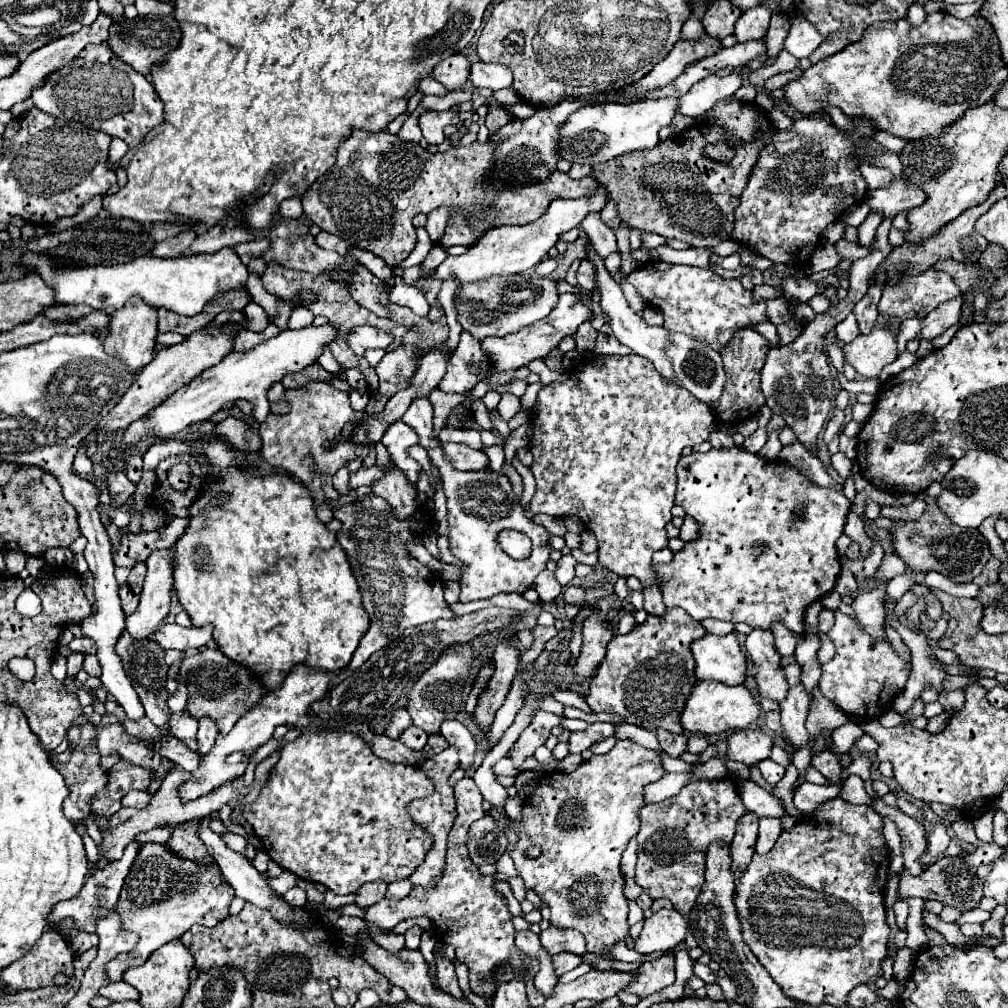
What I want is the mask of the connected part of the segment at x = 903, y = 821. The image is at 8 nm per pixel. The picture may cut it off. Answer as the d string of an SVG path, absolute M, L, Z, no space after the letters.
M880 798L874 800L872 808L880 814L880 816L890 816L898 830L900 830L900 836L904 840L904 868L910 872L910 874L920 874L924 870L924 866L918 862L918 858L922 856L922 852L926 850L924 848L924 842L926 842L926 830L922 824L918 824L914 818L906 816L902 810L896 810L896 808L890 808L886 806Z

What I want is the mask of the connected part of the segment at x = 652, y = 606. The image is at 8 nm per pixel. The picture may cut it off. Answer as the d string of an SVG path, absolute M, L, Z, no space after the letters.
M650 586L650 588L644 590L644 610L652 616L664 616L666 606L662 602L658 586Z

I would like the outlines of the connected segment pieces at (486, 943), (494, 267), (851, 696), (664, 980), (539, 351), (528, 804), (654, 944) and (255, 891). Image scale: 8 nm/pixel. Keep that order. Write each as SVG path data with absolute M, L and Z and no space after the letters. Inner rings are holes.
M468 776L456 784L454 796L456 796L458 816L456 816L454 826L448 834L448 852L446 852L444 872L442 872L438 884L434 884L434 888L412 888L412 892L402 900L382 898L380 902L364 908L362 920L366 924L378 926L382 930L392 930L398 922L402 922L406 918L418 918L418 916L430 918L434 922L435 930L438 932L437 938L440 938L440 942L452 944L456 948L456 958L460 958L470 968L472 992L476 992L484 998L492 998L496 992L496 988L492 984L492 970L498 964L502 964L504 960L516 958L522 952L514 944L516 930L510 922L508 904L492 888L496 878L494 876L480 876L478 866L472 864L468 850L466 850L466 836L468 836L470 824L480 820L482 816L486 816L486 812L482 808L484 798L478 792L474 780ZM482 978L486 978L484 984L480 984Z
M600 186L596 190L594 196L588 196L588 198L576 198L576 200L554 200L548 210L534 222L528 222L528 224L522 224L522 226L498 226L498 228L490 228L474 246L468 248L466 254L462 256L448 256L432 274L428 274L420 288L424 292L430 290L432 282L438 278L442 282L446 282L448 278L454 278L456 284L468 284L468 282L480 282L480 280L486 280L486 278L492 278L492 276L510 276L510 274L522 274L526 270L530 270L532 266L540 264L548 250L556 244L558 236L566 230L572 230L576 228L582 218L588 214L588 212L600 212L606 204L608 196L606 196L606 190Z
M836 610L836 622L828 636L836 646L834 658L822 668L822 694L832 700L848 718L858 724L880 718L892 700L904 690L910 676L910 662L904 660L888 638L872 638L860 620Z
M664 954L658 960L644 962L632 972L630 984L624 988L624 992L636 994L638 998L650 996L666 986L674 984L674 956Z
M560 294L556 308L548 314L548 318L520 330L518 334L506 336L506 338L498 338L498 336L488 336L484 340L480 340L480 346L484 348L484 354L490 358L490 366L492 372L508 372L508 370L518 370L520 366L536 360L536 358L544 358L554 346L558 346L558 342L570 334L576 334L576 328L586 322L592 316L592 310L582 306L576 298L576 294Z
M618 740L616 746L602 754L602 756L592 756L590 760L582 762L574 772L570 774L562 774L558 770L554 772L546 772L540 776L538 784L536 784L536 792L532 796L528 796L528 800L524 802L524 808L522 808L522 816L524 816L524 826L522 830L518 830L520 834L520 840L516 844L516 848L512 850L512 860L516 864L516 870L518 874L524 878L524 884L526 888L532 888L544 902L548 902L550 910L552 910L552 916L550 916L550 924L552 926L560 926L560 928L576 928L584 938L586 938L586 950L592 952L592 954L598 954L598 956L604 956L608 960L614 960L608 952L610 948L618 942L618 940L626 940L628 938L628 922L626 922L626 916L628 916L628 902L626 902L626 896L624 896L624 874L620 872L620 856L622 852L626 850L628 846L628 840L632 836L636 836L638 828L640 828L640 820L638 820L638 810L644 806L642 802L642 788L654 780L658 780L660 776L664 774L664 768L662 768L662 762L660 762L660 756L648 748L642 748L630 740ZM530 846L540 846L542 848L542 854L538 858L528 858L526 856L526 850Z
M658 910L650 918L646 918L640 938L634 942L634 950L640 954L652 952L668 952L678 942L682 942L688 934L686 918L672 910Z
M210 816L200 820L198 836L200 836L200 840L206 844L210 856L214 858L214 862L220 866L222 876L226 878L226 882L236 890L236 896L240 896L240 898L244 898L246 902L252 902L252 904L256 904L256 906L260 906L260 908L268 908L268 910L272 912L272 916L274 916L276 920L284 922L284 924L288 924L288 922L292 920L292 916L290 916L290 914L292 914L292 908L290 908L286 902L282 902L282 900L278 900L278 898L272 896L274 890L268 886L268 880L258 874L258 870L250 864L250 860L246 860L244 856L236 854L234 850L230 850L230 848L226 846L226 842L222 840L222 836L216 834L216 832L210 828Z

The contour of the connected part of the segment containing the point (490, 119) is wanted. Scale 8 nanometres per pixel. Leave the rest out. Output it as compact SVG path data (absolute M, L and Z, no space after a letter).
M490 106L490 112L485 118L485 125L489 130L489 135L494 134L498 128L510 122L510 114L502 106Z

